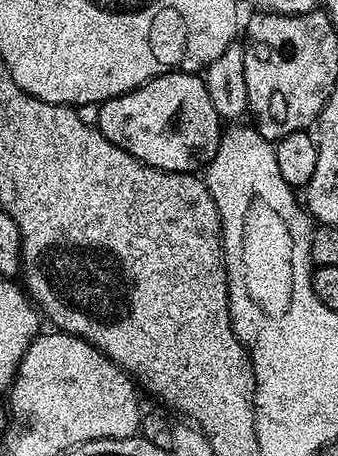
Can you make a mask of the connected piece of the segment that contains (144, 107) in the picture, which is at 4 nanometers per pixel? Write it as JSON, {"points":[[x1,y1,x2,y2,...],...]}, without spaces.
{"points":[[172,70,164,76,155,76,143,83,140,88,103,101,98,105,97,112,99,112,99,120,97,119,99,133,150,168,195,174,206,169,219,149,221,117,213,106,213,98,209,98,206,79,194,72]]}

